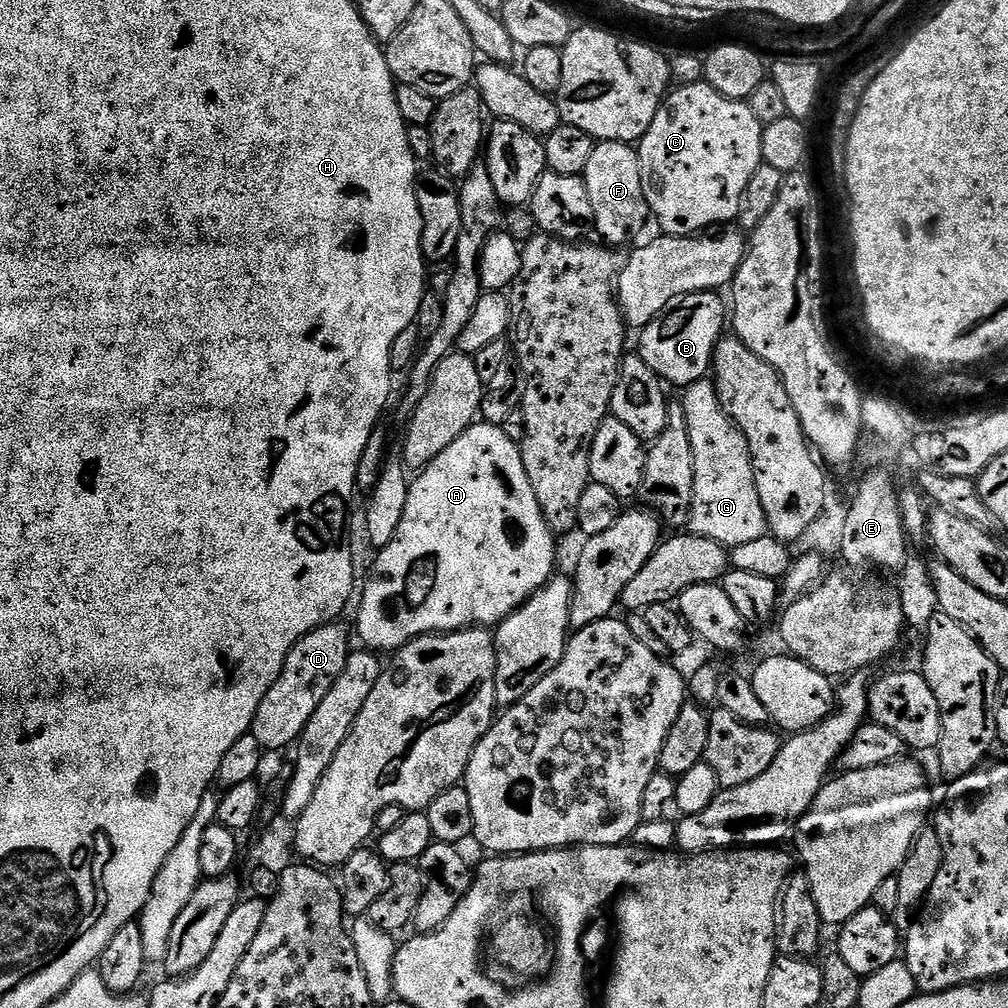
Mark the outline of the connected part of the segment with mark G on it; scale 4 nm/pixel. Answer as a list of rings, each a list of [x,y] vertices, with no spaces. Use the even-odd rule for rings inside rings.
[[[711,379],[688,385],[682,396],[686,426],[690,430],[690,450],[694,450],[694,490],[687,531],[710,538],[729,550],[742,546],[742,542],[762,538],[768,532],[768,523],[758,498],[758,486],[754,486],[752,455],[746,438],[720,405]]]

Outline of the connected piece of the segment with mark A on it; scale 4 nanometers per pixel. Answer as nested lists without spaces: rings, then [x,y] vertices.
[[[473,424],[417,476],[420,477],[408,486],[406,511],[402,513],[398,534],[375,553],[373,576],[365,584],[363,581],[359,593],[356,632],[368,650],[392,654],[417,636],[495,626],[526,603],[557,571],[557,537],[542,518],[534,486],[526,478],[520,445],[506,438],[501,425]]]

